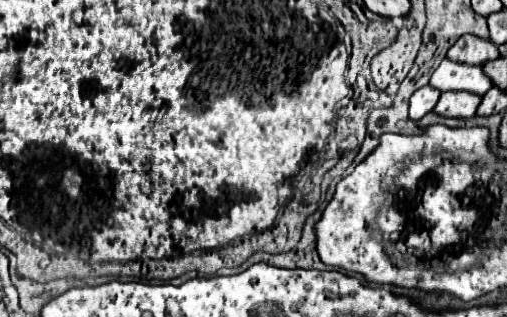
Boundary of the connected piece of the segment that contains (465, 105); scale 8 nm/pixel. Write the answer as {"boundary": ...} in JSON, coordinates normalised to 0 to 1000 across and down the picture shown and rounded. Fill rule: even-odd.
{"boundary":[[[917,287],[901,293],[878,293],[870,300],[866,325],[858,331],[858,356],[870,369],[893,369],[893,375],[925,375],[937,363],[945,319],[937,300],[917,300]]]}

